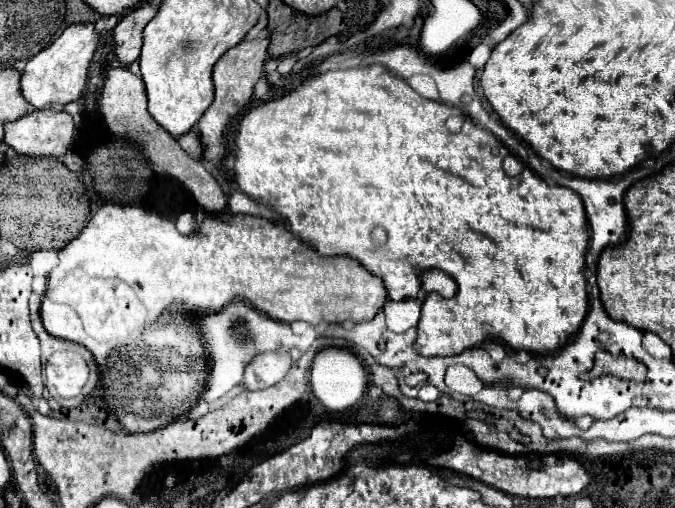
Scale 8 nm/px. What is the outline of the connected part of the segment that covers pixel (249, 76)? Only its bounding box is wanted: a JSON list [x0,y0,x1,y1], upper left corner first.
[198,38,268,164]

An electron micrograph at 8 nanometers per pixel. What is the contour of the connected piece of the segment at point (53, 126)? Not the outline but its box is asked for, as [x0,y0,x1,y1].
[4,108,74,156]

